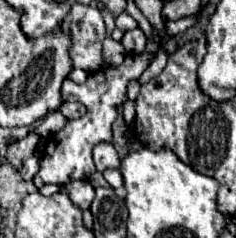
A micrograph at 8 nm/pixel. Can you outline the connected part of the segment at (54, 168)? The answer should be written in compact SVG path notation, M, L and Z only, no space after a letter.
M154 30L154 40L148 40L146 50L142 54L130 54L120 66L108 66L106 72L94 72L88 76L84 84L74 84L70 78L62 84L62 100L64 102L82 102L86 106L86 114L78 120L68 120L66 126L48 138L46 148L40 156L40 170L32 178L32 182L40 188L44 184L58 184L64 186L70 180L88 180L94 174L92 162L92 148L100 142L112 142L112 122L118 116L118 104L128 100L126 86L132 78L140 78L140 74L148 68L154 60L158 50L158 32Z

